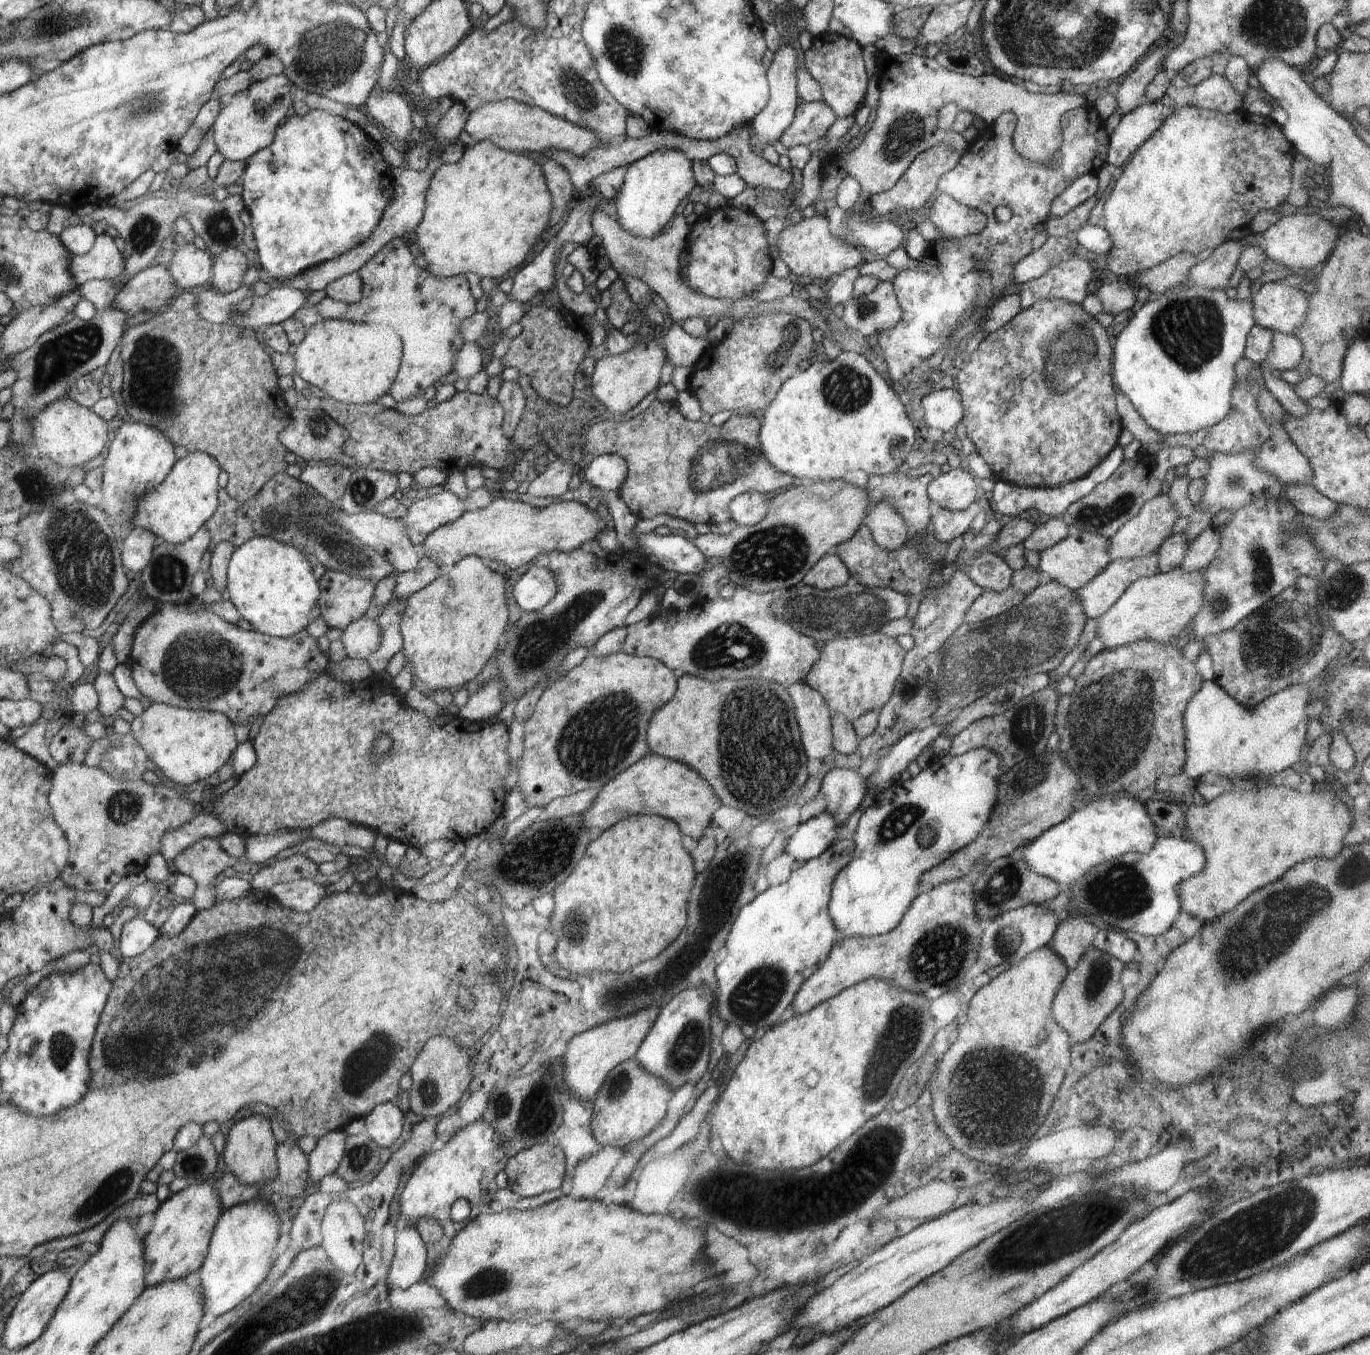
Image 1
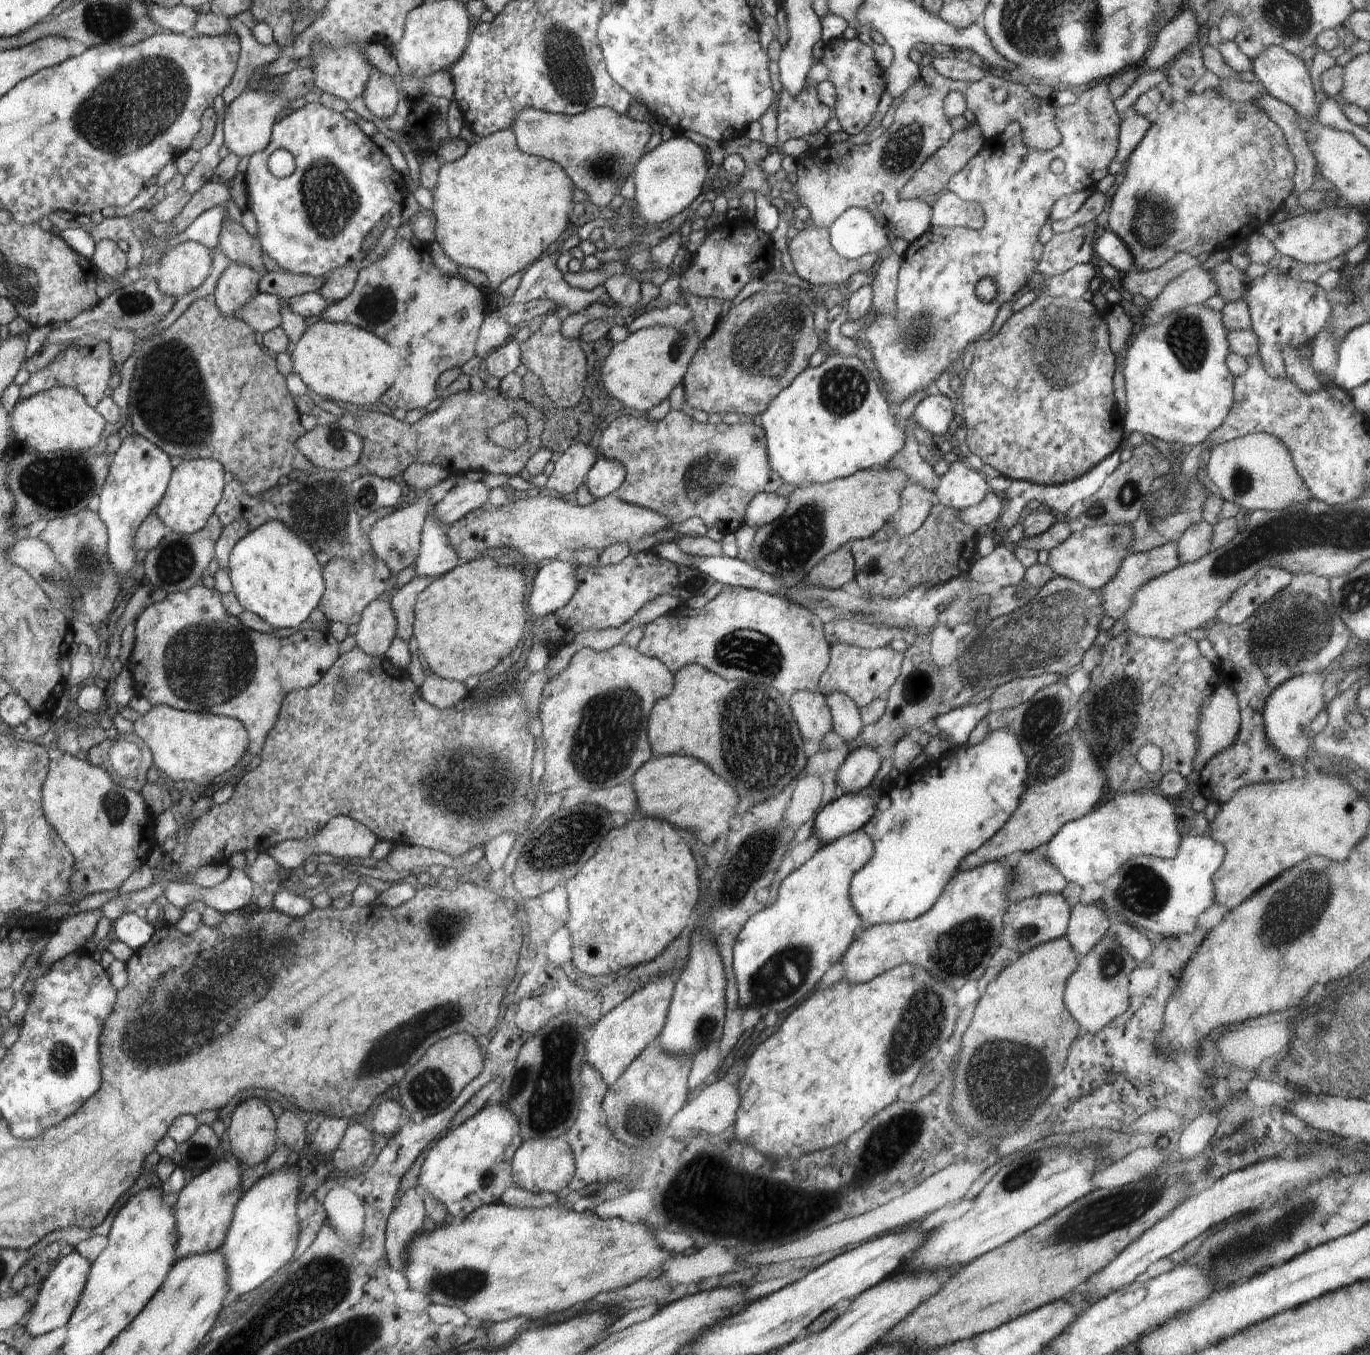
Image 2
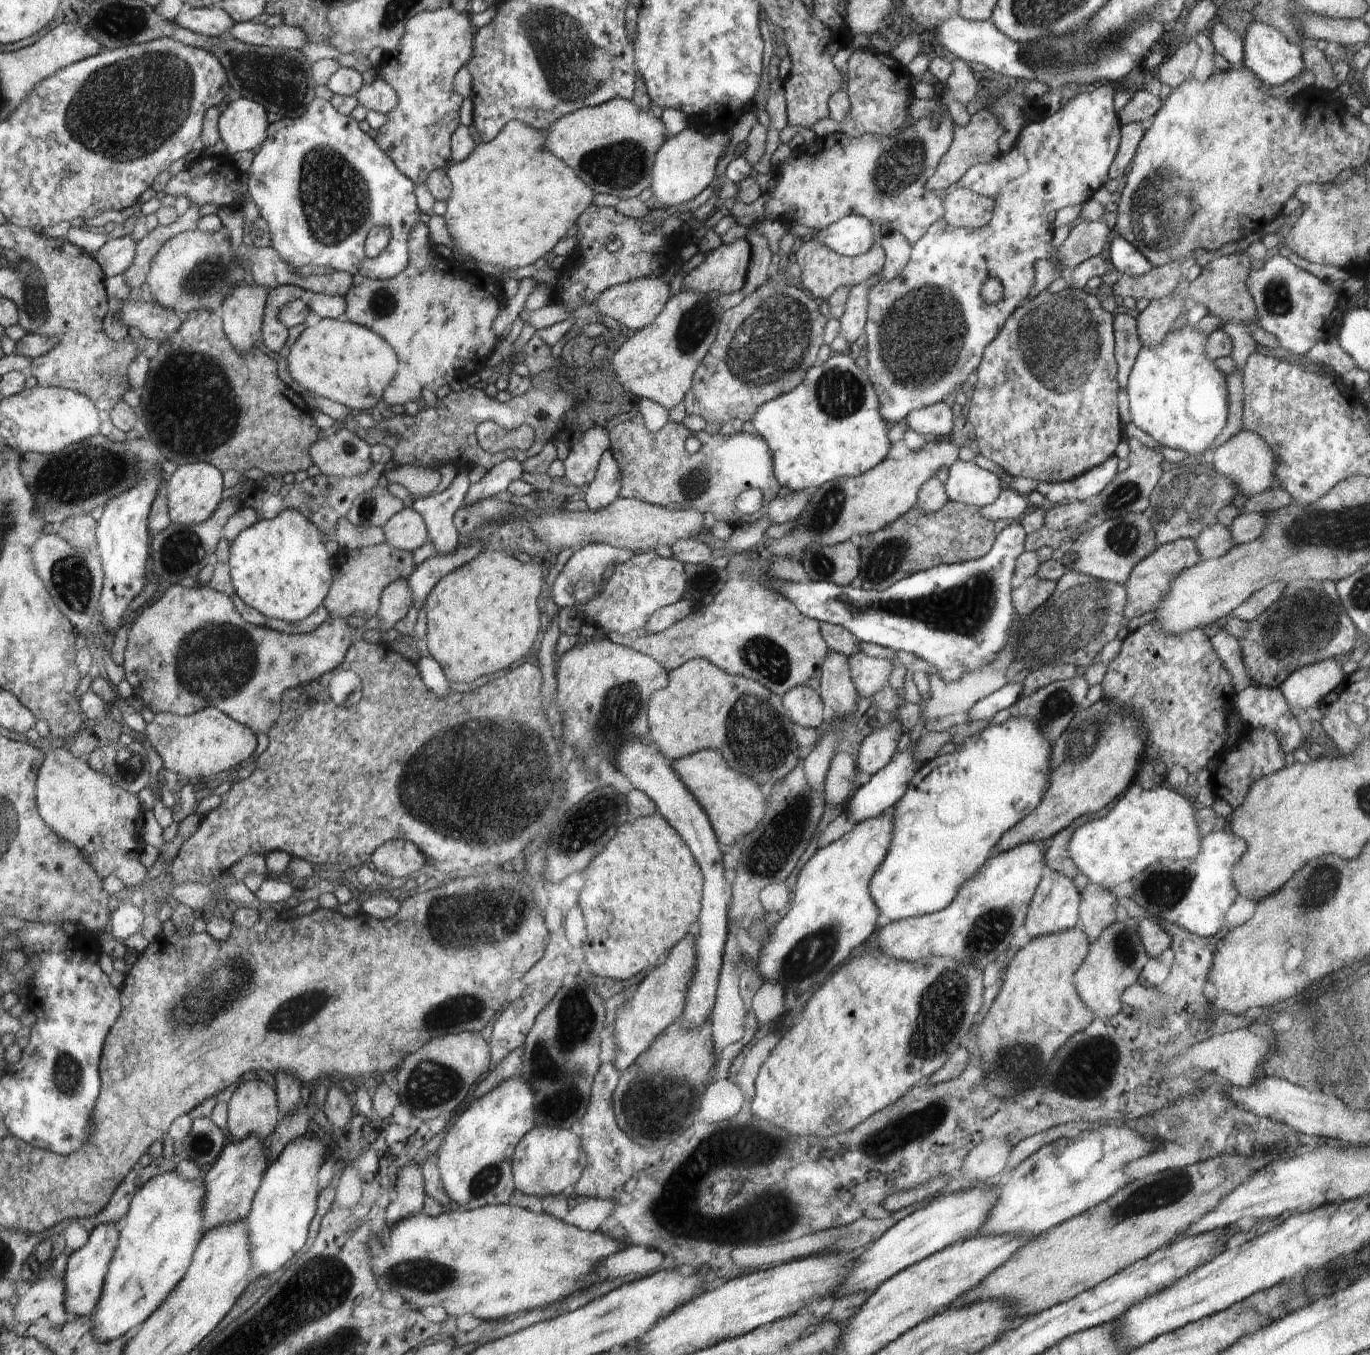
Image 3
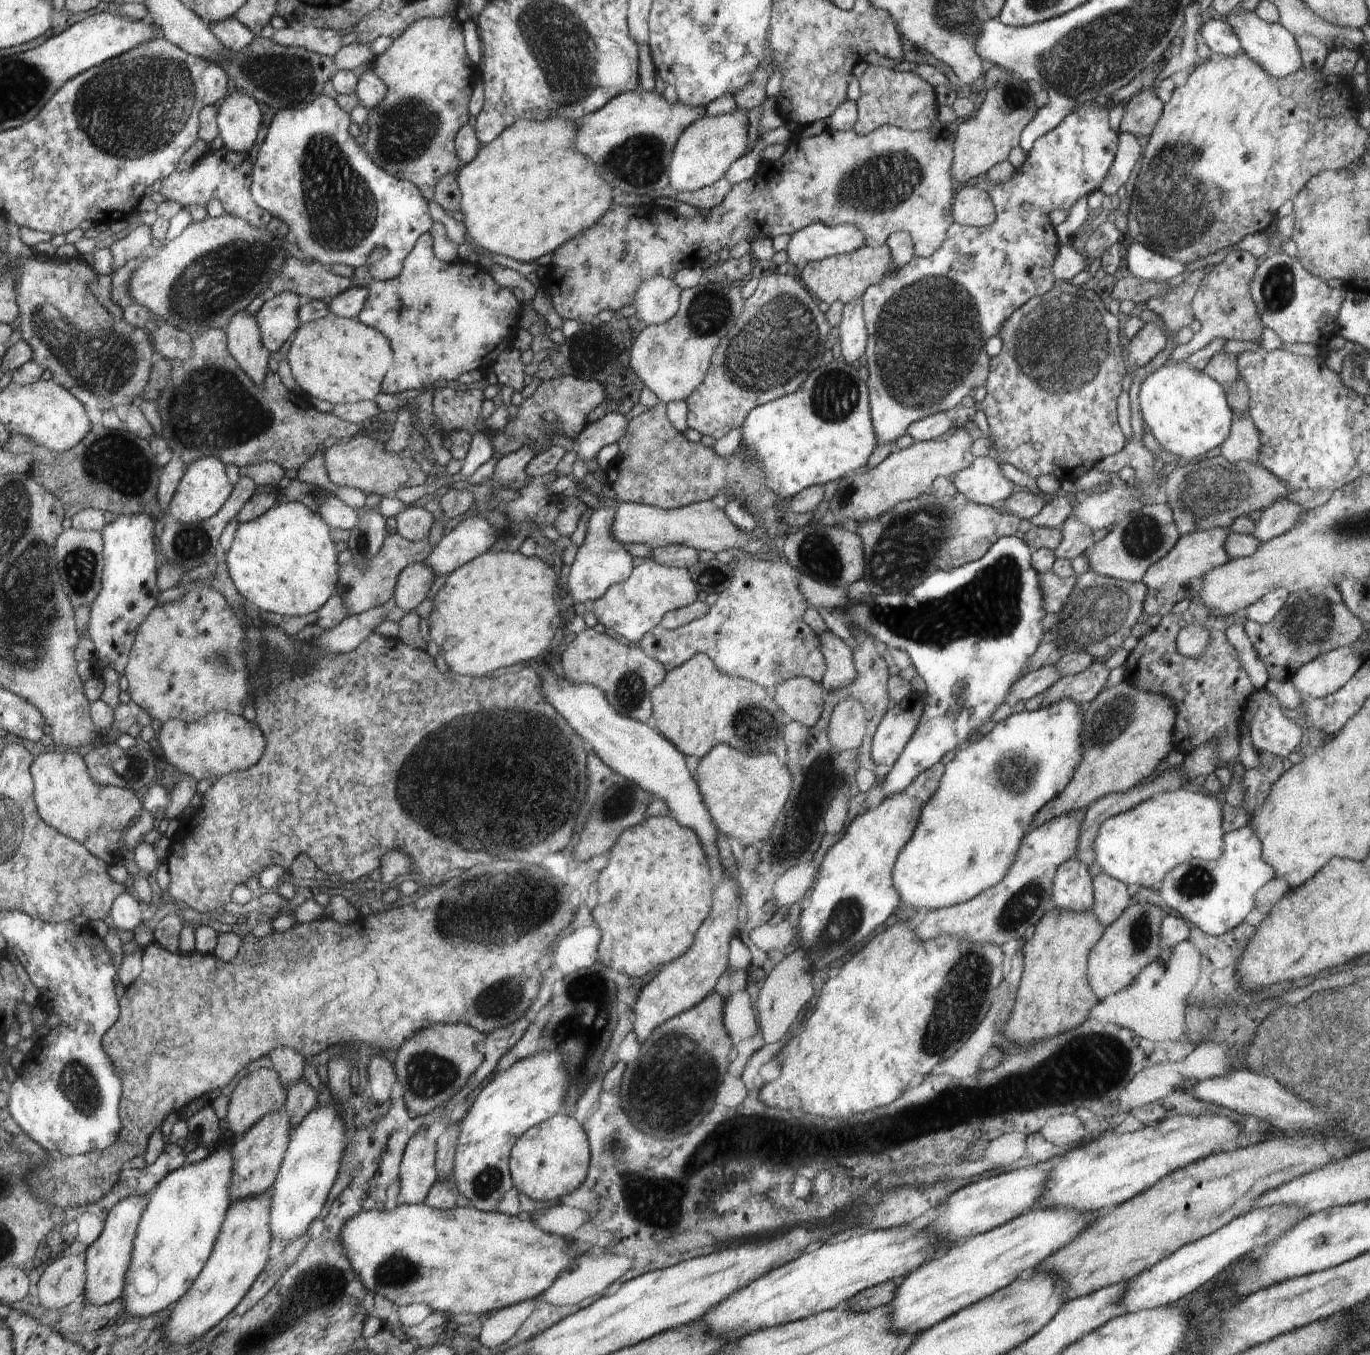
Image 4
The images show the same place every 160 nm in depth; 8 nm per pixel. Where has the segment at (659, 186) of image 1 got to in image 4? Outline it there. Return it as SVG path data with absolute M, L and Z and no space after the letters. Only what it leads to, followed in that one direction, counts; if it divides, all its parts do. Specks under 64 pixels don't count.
M736 109L733 114L725 113L717 116L707 114L693 122L684 133L678 137L676 149L673 150L672 162L669 166L669 184L678 193L680 191L695 191L705 186L712 186L720 177L724 177L730 164L748 150L748 115L747 112Z

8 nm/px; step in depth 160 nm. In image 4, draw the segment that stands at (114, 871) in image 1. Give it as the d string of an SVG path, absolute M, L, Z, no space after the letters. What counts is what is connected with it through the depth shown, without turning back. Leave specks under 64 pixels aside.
M76 752L40 753L32 761L33 797L40 818L63 835L82 843L111 866L121 863L120 838L140 810L140 800L122 787L102 786L88 776L82 756Z

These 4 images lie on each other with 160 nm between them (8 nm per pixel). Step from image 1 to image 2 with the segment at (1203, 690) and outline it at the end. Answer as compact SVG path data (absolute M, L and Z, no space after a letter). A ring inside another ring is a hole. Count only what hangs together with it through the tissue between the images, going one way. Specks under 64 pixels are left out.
M1324 673L1299 674L1277 686L1265 702L1263 721L1267 739L1280 754L1292 762L1303 759L1312 750L1310 738L1304 730L1308 730L1308 724L1325 708L1323 688L1325 679ZM1218 685L1201 708L1194 770L1201 771L1212 756L1235 743L1240 722L1236 693L1228 685Z

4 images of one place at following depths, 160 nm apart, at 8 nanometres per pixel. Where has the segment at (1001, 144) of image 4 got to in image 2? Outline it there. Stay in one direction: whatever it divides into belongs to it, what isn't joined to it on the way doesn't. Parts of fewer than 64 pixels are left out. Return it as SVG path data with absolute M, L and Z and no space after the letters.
M976 122L969 123L964 130L954 132L947 144L931 154L914 173L914 176L899 190L899 198L924 200L928 196L934 196L934 194L942 192L950 179L958 174L964 168L964 165L971 158L974 158L975 154L978 154L984 139L980 125Z

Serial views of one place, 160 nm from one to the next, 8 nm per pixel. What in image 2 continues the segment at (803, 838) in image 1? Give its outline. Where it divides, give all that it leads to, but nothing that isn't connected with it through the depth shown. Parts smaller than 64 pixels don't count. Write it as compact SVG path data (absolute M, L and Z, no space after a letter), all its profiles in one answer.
M883 781L879 788L871 785L861 791L844 793L824 806L817 813L813 831L821 838L823 846L862 829L868 819L872 818L881 794L884 794L887 786Z

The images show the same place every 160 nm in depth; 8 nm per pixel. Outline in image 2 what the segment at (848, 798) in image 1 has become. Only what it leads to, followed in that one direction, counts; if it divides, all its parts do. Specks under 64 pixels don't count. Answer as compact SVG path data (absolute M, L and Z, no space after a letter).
M860 746L845 757L839 768L838 784L847 789L846 793L861 791L872 785L872 780L882 764L874 747Z

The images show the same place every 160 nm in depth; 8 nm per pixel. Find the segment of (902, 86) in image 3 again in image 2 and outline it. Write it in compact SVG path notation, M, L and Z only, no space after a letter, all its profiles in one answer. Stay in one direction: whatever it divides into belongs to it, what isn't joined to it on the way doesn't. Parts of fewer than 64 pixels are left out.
M858 36L852 40L828 41L825 45L824 55L819 62L824 63L830 69L830 82L837 92L837 101L832 109L836 120L840 123L841 130L854 136L870 124L876 112L878 100L886 88L885 70L876 64L870 45L862 44Z

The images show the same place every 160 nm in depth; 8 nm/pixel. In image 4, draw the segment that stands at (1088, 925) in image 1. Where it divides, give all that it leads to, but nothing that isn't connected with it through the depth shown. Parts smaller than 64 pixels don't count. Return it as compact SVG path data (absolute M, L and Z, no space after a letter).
M1106 874L1094 876L1093 888L1095 902L1092 912L1103 927L1115 922L1132 902L1127 885Z

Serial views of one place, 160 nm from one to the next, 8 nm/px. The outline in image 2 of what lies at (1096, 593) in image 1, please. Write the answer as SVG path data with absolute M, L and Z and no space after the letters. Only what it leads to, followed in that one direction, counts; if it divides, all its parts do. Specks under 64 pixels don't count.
M1174 541L1153 548L1148 553L1132 553L1124 558L1115 577L1100 589L1102 597L1105 598L1105 601L1102 603L1105 615L1111 616L1115 620L1123 618L1126 611L1131 607L1134 593L1142 585L1145 585L1148 581L1152 580L1152 578L1174 570L1180 564L1182 564L1182 562L1179 559L1177 544Z

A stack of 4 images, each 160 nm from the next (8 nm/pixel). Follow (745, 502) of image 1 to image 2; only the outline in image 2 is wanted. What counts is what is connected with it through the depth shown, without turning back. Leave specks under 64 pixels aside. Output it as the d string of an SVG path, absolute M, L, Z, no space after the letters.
M762 492L751 498L745 512L745 524L754 529L774 522L787 509L788 496Z

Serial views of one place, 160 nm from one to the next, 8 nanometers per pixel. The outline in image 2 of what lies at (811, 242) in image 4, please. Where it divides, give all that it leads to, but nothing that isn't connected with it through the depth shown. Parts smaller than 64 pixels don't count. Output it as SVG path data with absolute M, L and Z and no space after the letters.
M850 207L848 210L845 210L845 212L840 214L837 220L829 226L828 230L834 250L847 259L856 260L868 253L876 254L884 252L884 250L889 251L890 244L893 240L893 238L889 236L890 231L881 227L868 210L862 210L860 207Z

